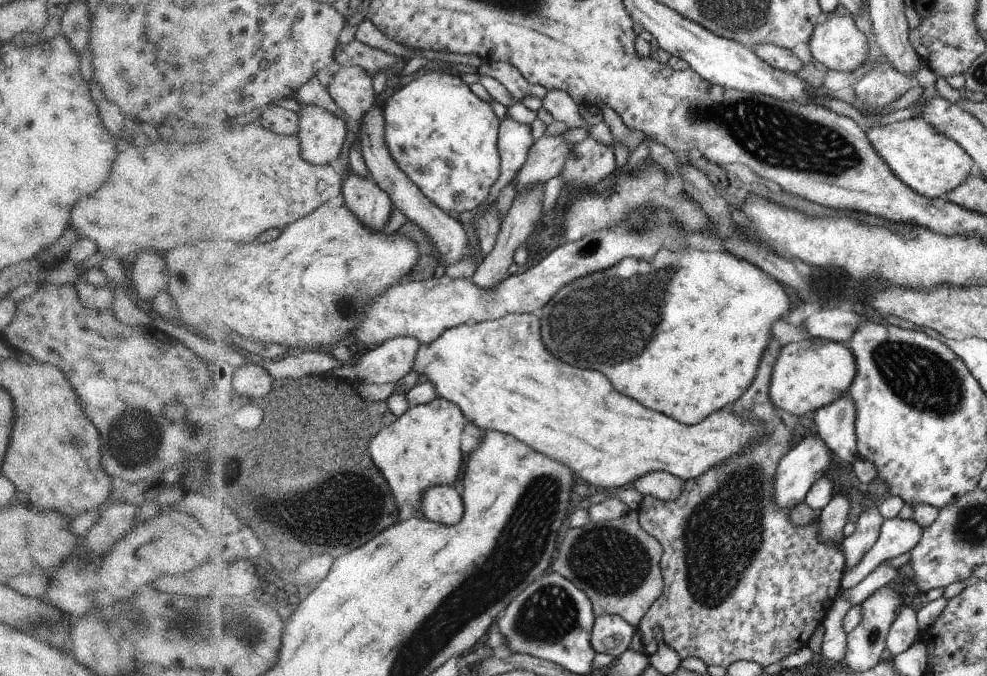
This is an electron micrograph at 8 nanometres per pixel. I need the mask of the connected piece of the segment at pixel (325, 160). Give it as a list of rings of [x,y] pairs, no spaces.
[[[304,106],[301,113],[300,138],[306,162],[324,166],[336,165],[349,142],[349,120],[332,114],[320,106]]]

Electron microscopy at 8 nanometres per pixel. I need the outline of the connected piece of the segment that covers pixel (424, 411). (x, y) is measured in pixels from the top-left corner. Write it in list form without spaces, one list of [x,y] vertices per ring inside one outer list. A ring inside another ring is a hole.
[[[439,396],[434,402],[411,407],[403,417],[391,419],[392,426],[373,438],[371,453],[394,490],[398,508],[412,506],[422,514],[422,498],[426,490],[454,485],[460,476],[462,428],[466,428],[466,418],[459,404]]]

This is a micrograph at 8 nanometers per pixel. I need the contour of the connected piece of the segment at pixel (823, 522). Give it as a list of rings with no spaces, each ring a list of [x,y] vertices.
[[[835,492],[830,502],[821,510],[821,514],[817,518],[820,520],[818,524],[818,540],[824,542],[842,542],[842,529],[849,522],[848,514],[851,508],[850,494],[844,492]]]

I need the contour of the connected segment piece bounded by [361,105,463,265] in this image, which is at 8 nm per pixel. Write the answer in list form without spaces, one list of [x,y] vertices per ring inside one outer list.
[[[374,106],[368,110],[362,118],[363,130],[362,144],[363,156],[365,157],[367,166],[374,180],[378,182],[380,188],[384,188],[392,200],[394,206],[399,208],[408,219],[417,223],[425,230],[432,241],[438,247],[437,252],[442,255],[446,265],[454,264],[454,260],[458,260],[458,256],[462,256],[462,220],[458,221],[452,218],[451,214],[440,208],[431,198],[428,198],[424,192],[417,189],[417,184],[409,179],[408,174],[398,166],[398,162],[394,160],[388,144],[386,144],[386,114],[384,114],[384,106]]]

